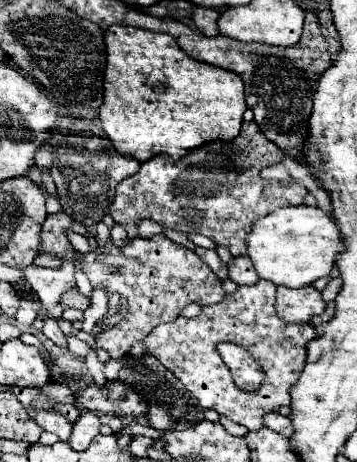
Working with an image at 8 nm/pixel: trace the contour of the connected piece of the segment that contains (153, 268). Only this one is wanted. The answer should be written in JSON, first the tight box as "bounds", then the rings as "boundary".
{"bounds":[39,212,225,358],"boundary":[[[65,212],[47,216],[41,230],[39,254],[53,254],[59,260],[69,258],[75,266],[83,268],[83,274],[89,278],[93,288],[103,286],[109,296],[113,292],[121,296],[123,320],[95,338],[97,348],[109,352],[111,358],[123,358],[129,354],[135,342],[147,338],[147,334],[151,334],[159,324],[175,320],[189,302],[201,302],[205,306],[217,304],[225,296],[221,280],[193,250],[179,246],[161,234],[125,240],[123,248],[107,240],[107,244],[95,244],[95,250],[81,254],[69,242],[69,226],[73,226],[73,220]]]}

